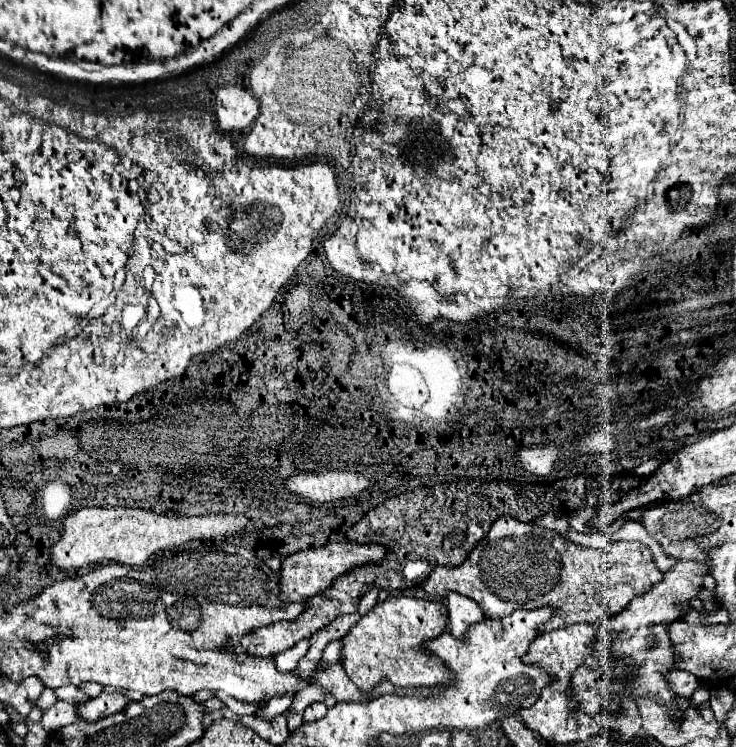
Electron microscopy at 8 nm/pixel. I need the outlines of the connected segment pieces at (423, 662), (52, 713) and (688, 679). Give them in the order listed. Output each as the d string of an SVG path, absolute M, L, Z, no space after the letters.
M389 597L385 603L375 605L365 613L357 625L341 637L343 649L339 663L349 679L363 691L371 691L383 679L397 687L429 687L451 679L447 667L423 649L423 643L441 635L447 625L447 607L443 603L415 599L415 597Z
M57 701L53 707L45 709L43 711L43 717L41 717L41 725L45 731L57 731L65 725L71 725L71 723L77 723L77 705L71 705L71 703L65 703L65 701Z
M679 669L671 671L667 677L669 677L667 683L673 685L671 687L673 693L679 695L679 697L685 697L685 699L689 699L693 695L693 691L699 687L699 679L697 677L693 677L693 675L685 673L685 671L679 671Z

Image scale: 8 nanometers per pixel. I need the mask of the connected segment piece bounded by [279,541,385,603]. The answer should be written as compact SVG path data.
M349 541L329 543L319 549L307 549L307 551L293 553L285 557L281 563L279 597L285 603L303 603L309 595L317 595L325 591L325 587L329 587L329 583L333 583L333 579L341 575L341 571L347 571L349 567L357 567L361 563L369 563L373 559L381 559L381 555L385 555L385 549L377 547L377 543L359 545L359 543L349 543Z

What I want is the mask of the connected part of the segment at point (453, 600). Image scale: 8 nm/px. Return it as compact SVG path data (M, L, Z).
M447 593L447 601L445 603L449 605L449 625L455 625L453 635L457 639L463 639L467 629L473 623L485 619L481 615L481 609L477 607L477 603L473 603L471 599L467 599L467 597L459 595L459 593Z

